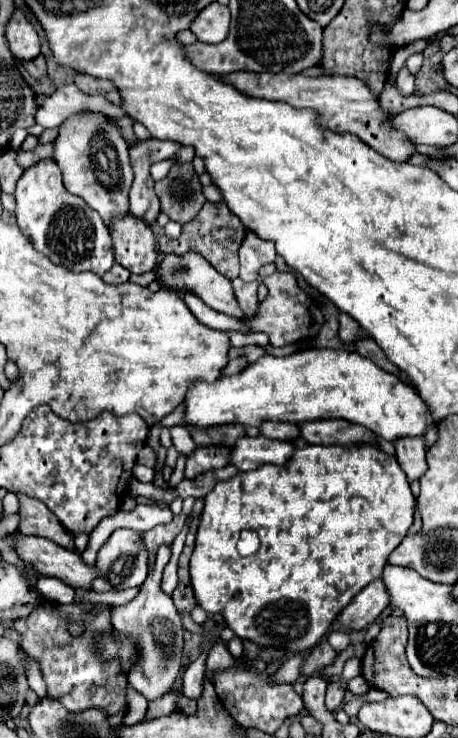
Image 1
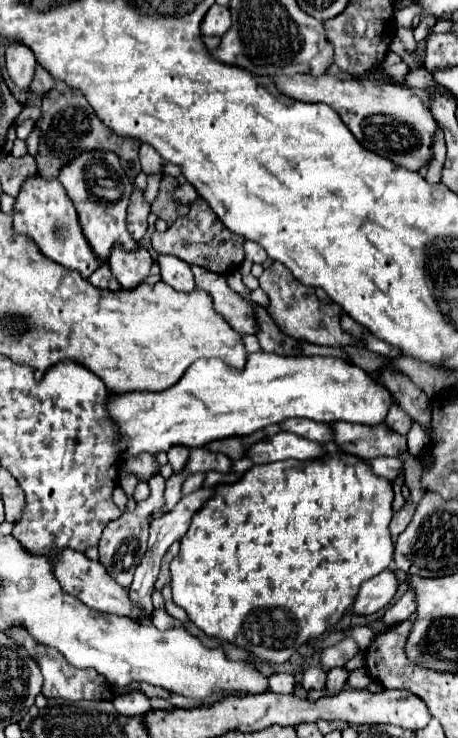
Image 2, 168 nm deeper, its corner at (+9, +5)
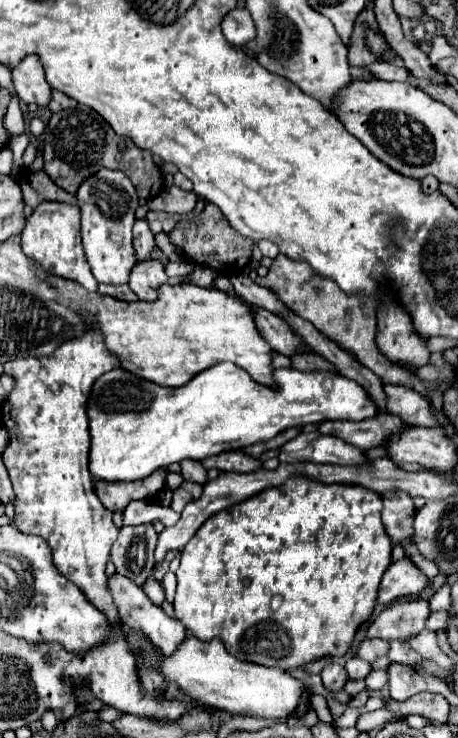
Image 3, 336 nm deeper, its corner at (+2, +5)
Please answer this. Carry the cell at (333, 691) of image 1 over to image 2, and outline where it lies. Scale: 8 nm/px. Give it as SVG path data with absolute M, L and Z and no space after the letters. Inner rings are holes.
M333 668L333 670L329 670L327 672L327 684L325 684L327 694L337 694L345 686L347 674L349 672L345 668Z

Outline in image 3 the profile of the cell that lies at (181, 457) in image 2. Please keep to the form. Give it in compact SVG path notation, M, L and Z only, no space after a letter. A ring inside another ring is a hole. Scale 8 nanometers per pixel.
M180 462L182 466L182 476L184 480L190 480L190 482L198 482L198 484L206 484L206 468L202 466L202 462Z

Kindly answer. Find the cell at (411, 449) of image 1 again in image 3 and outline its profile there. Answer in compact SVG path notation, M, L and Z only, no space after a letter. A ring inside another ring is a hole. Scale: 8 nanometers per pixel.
M384 384L384 392L388 398L386 406L390 414L396 414L404 422L416 426L438 424L438 418L432 412L432 404L426 400L426 396L418 394L414 388Z

